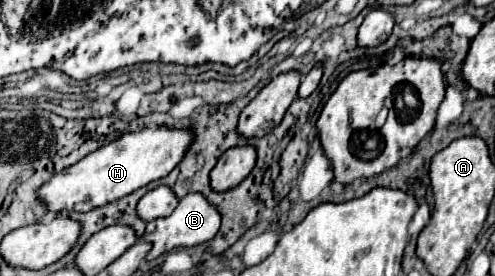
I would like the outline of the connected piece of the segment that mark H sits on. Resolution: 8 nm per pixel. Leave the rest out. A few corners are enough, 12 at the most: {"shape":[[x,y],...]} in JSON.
{"shape":[[158,125],[40,187],[48,211],[90,211],[166,177],[194,131]]}

